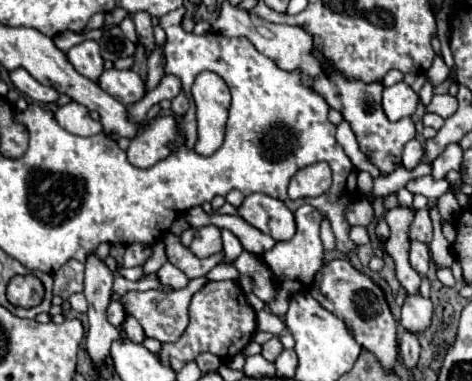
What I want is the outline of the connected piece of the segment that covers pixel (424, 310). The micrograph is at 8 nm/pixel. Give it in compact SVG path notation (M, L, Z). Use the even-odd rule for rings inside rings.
M421 294L407 296L401 312L401 328L413 334L421 334L427 324L431 324L433 316L433 304L429 298L423 298Z

